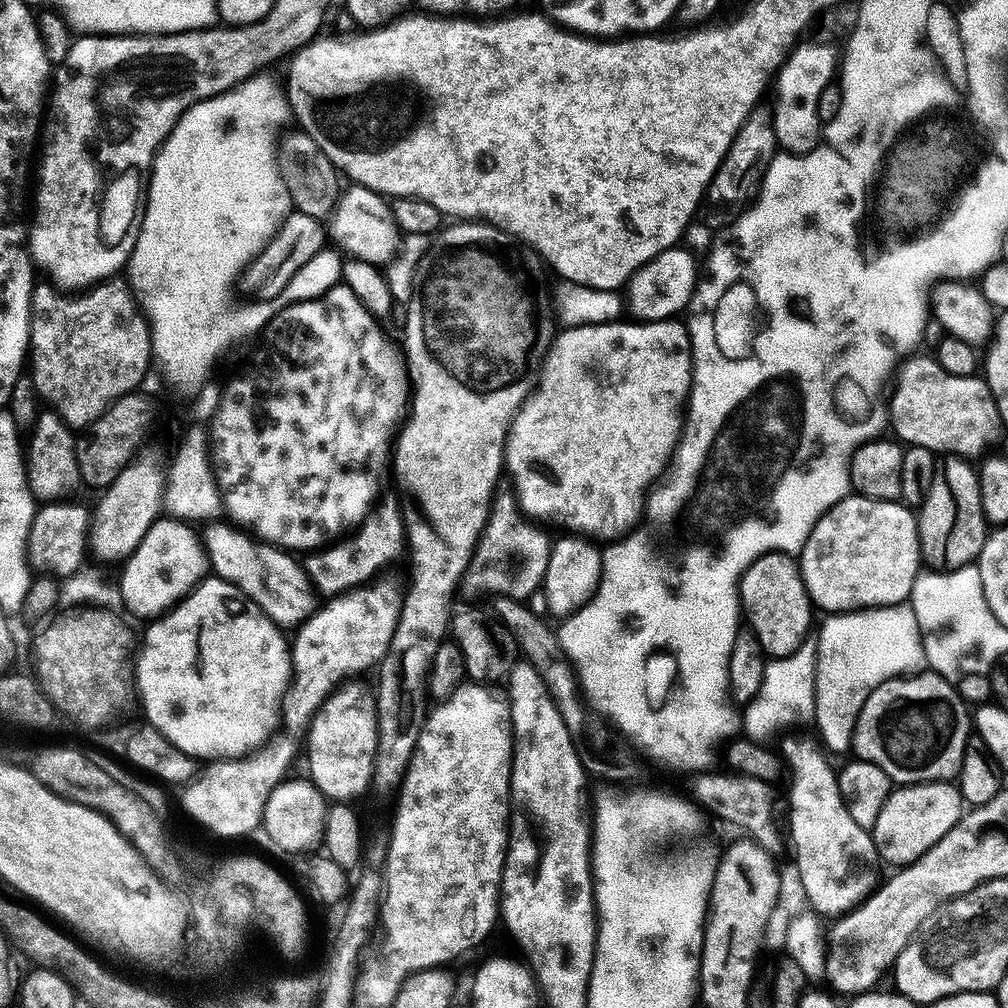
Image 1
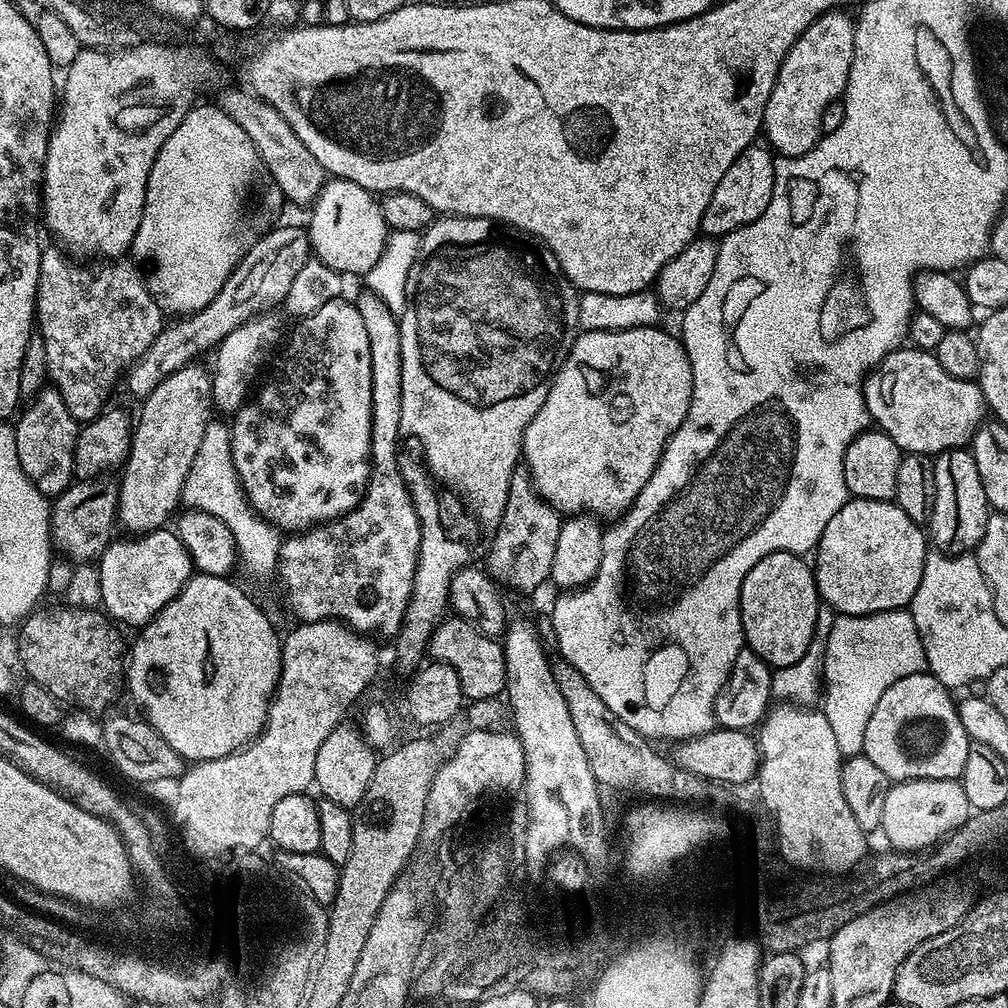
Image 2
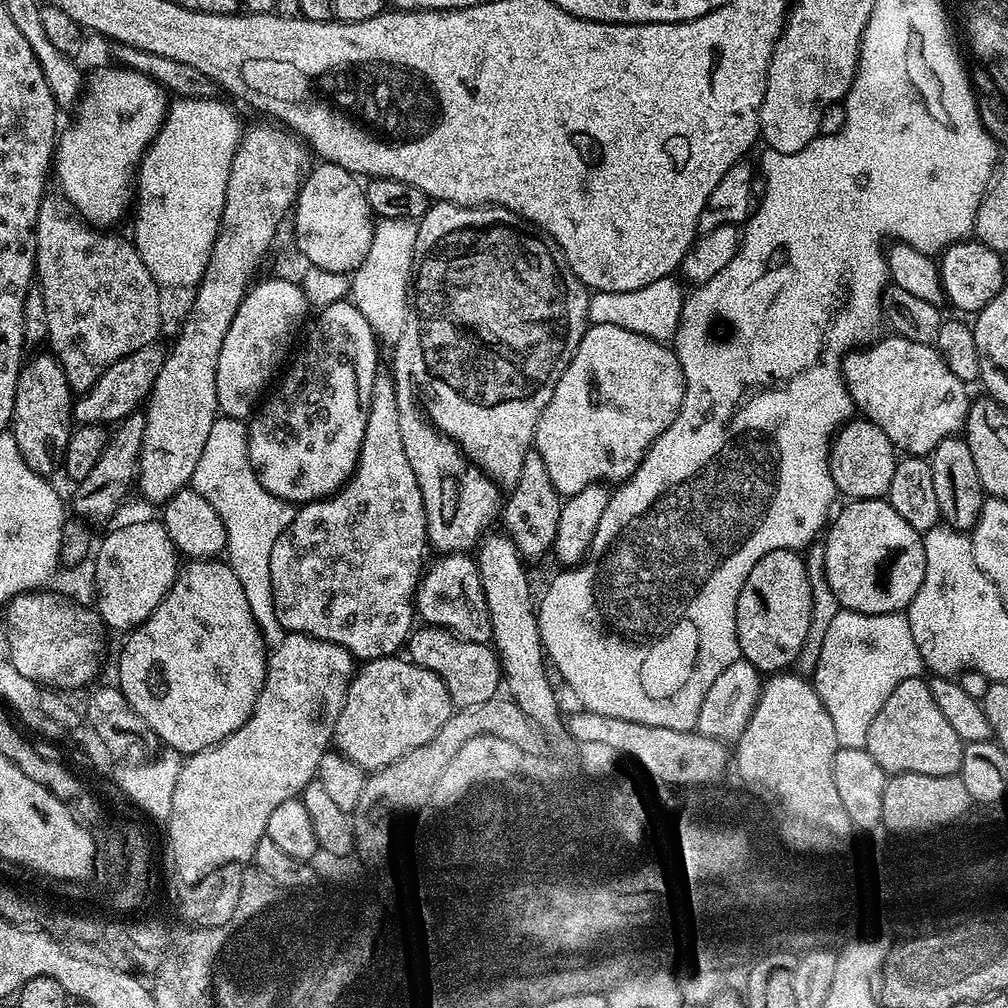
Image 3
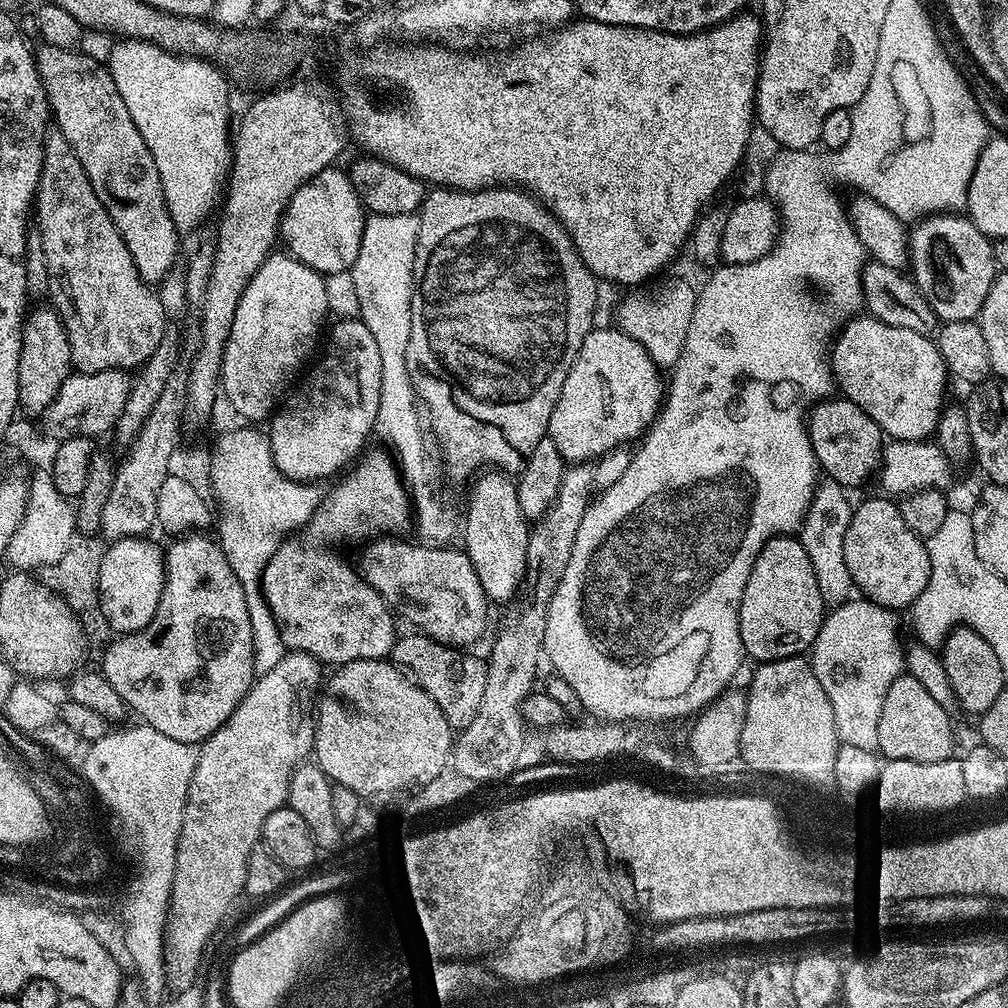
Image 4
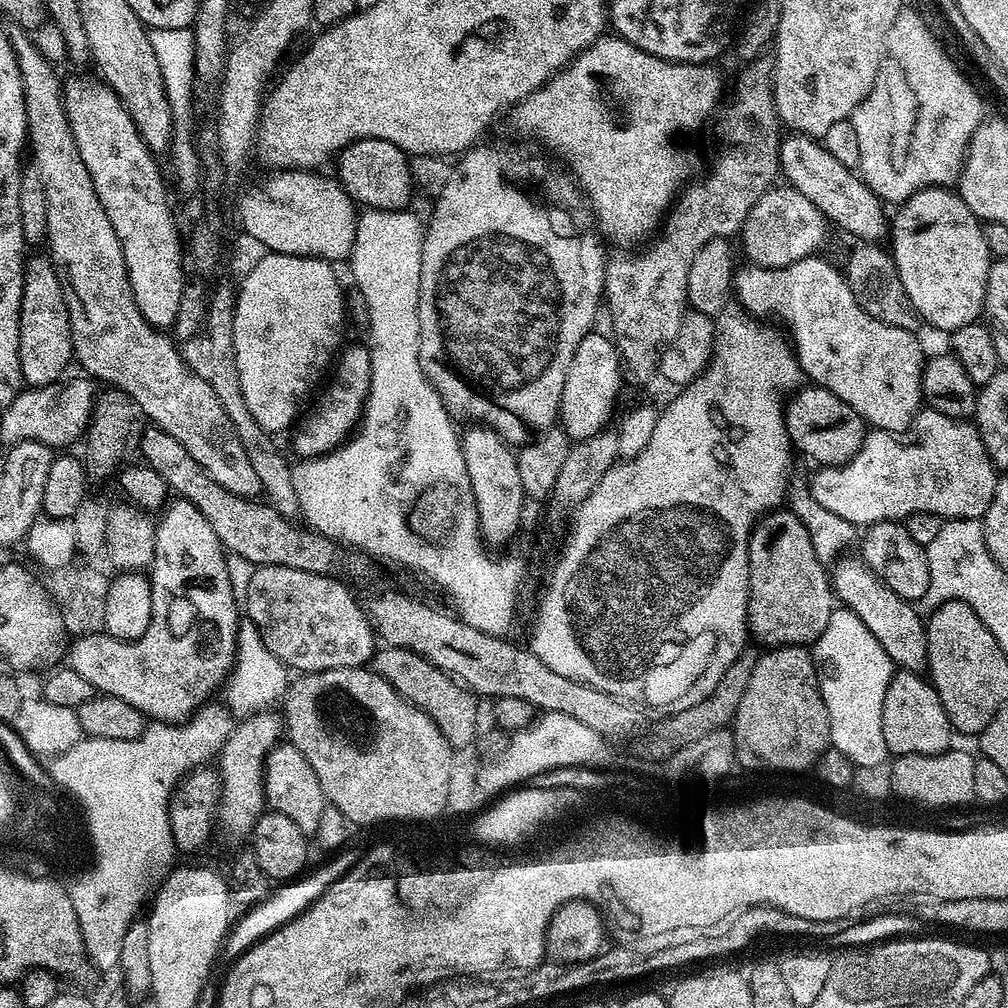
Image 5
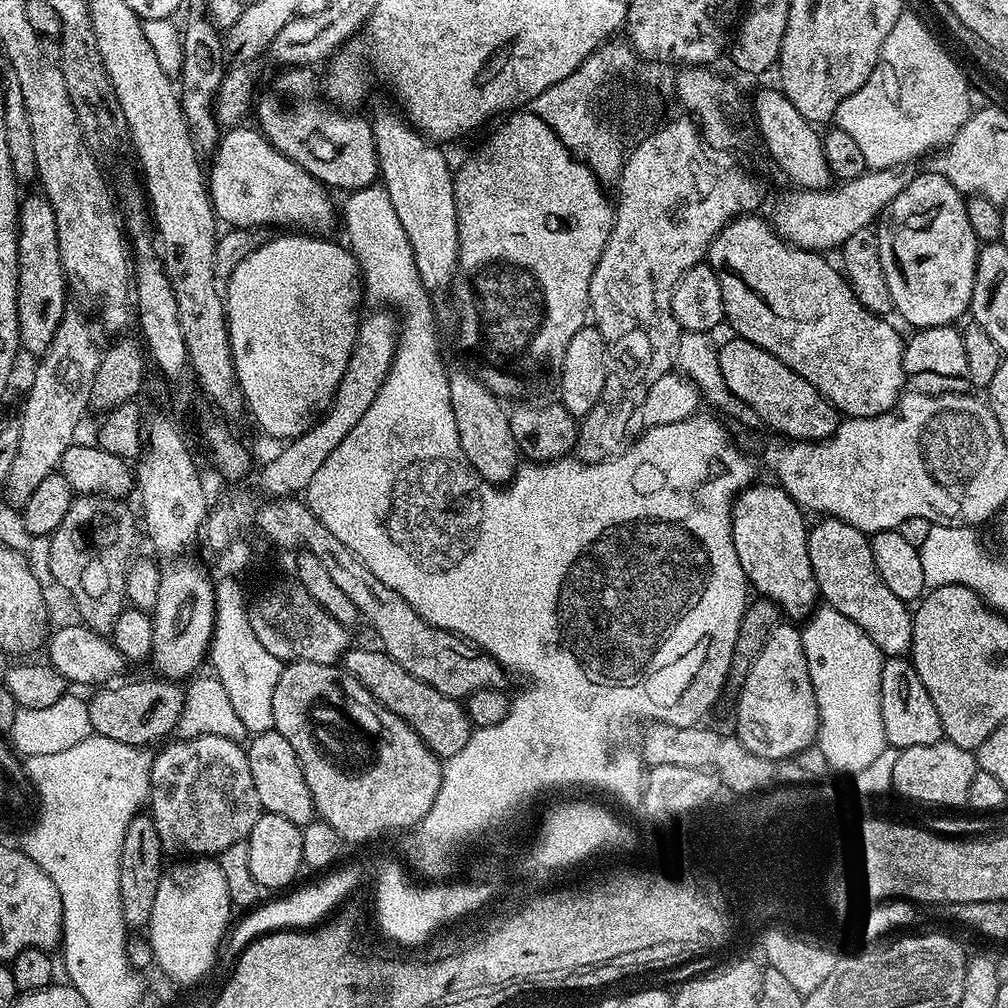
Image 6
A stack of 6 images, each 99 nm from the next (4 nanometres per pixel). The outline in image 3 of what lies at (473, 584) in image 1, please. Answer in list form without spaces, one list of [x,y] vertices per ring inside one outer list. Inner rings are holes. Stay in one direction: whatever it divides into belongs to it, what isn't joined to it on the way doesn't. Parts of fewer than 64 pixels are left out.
[[[529,450],[524,459],[522,474],[516,487],[507,493],[506,503],[502,508],[502,521],[507,535],[516,543],[525,561],[540,560],[553,551],[558,534],[558,518],[562,497],[556,491],[554,482],[550,482],[550,470],[546,470],[546,462],[542,462],[539,452]]]

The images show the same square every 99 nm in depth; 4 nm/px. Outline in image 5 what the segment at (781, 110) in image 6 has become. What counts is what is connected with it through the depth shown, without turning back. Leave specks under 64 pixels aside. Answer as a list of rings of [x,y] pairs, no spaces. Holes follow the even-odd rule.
[[[788,134],[780,141],[780,176],[791,187],[810,198],[823,213],[829,225],[837,224],[849,232],[856,242],[880,242],[890,232],[890,220],[884,217],[885,205],[879,196],[868,189],[867,184],[853,169],[842,166],[824,148],[819,139],[799,134]]]

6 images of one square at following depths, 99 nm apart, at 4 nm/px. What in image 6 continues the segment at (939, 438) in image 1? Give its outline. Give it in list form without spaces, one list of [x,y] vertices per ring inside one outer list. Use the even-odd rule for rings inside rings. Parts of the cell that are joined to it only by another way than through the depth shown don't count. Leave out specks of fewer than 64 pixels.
[[[749,214],[746,216],[738,216],[735,220],[725,226],[719,234],[714,238],[714,242],[708,247],[706,262],[714,270],[714,274],[718,278],[718,286],[722,286],[722,302],[724,303],[724,314],[727,323],[732,323],[732,328],[737,337],[742,340],[754,342],[754,346],[758,346],[762,350],[766,350],[770,354],[774,354],[774,358],[778,358],[786,366],[790,366],[790,370],[794,370],[794,374],[798,374],[802,378],[806,378],[806,382],[810,382],[810,386],[814,386],[824,397],[835,406],[837,413],[849,416],[877,416],[883,412],[891,412],[896,406],[896,401],[900,399],[906,388],[904,379],[904,345],[905,337],[896,333],[896,328],[892,324],[887,324],[883,315],[876,315],[868,312],[864,308],[859,298],[855,296],[854,290],[845,280],[845,274],[837,265],[831,264],[827,260],[827,255],[819,252],[811,252],[806,249],[797,248],[795,245],[787,242],[776,232],[773,225],[763,220],[760,214]]]

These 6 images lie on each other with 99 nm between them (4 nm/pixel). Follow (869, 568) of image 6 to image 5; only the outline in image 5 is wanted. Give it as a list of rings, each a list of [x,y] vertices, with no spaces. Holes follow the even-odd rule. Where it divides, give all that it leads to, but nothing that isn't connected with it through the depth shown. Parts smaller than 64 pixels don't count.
[[[856,554],[841,555],[831,565],[830,579],[837,601],[854,614],[858,614],[858,618],[862,618],[866,630],[870,630],[870,634],[878,638],[882,650],[886,650],[897,669],[918,673],[927,669],[928,633],[925,621],[914,607],[913,601],[904,600],[898,594],[894,594],[894,590],[882,583]]]

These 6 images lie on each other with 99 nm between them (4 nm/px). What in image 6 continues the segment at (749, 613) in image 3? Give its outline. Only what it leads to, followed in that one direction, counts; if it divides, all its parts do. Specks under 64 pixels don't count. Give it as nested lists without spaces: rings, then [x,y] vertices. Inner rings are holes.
[[[775,482],[760,483],[745,488],[732,504],[734,550],[749,585],[755,591],[757,588],[763,599],[773,600],[785,617],[800,622],[816,611],[820,600],[818,582],[810,566],[810,524],[804,521],[805,513],[784,488]]]

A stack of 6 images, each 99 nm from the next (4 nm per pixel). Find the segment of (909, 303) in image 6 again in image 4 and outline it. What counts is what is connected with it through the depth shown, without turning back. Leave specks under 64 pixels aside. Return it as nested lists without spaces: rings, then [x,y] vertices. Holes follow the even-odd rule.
[[[964,214],[925,216],[909,231],[908,259],[911,279],[933,308],[937,321],[976,320],[979,317],[998,269],[992,241],[974,226],[971,218]]]

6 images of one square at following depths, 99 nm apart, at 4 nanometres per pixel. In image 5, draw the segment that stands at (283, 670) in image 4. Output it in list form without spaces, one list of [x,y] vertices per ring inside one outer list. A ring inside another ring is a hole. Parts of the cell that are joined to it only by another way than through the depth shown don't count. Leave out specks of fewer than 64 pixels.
[[[272,710],[254,713],[241,719],[235,725],[226,738],[226,742],[219,750],[218,771],[220,773],[220,811],[218,813],[218,824],[221,829],[225,828],[232,836],[251,837],[252,828],[258,822],[258,818],[264,815],[266,805],[264,803],[264,760],[268,757],[268,751],[275,748],[282,740],[282,720]]]

